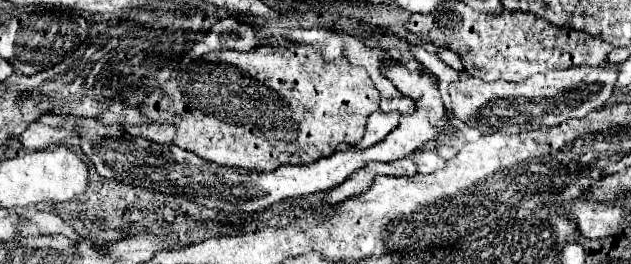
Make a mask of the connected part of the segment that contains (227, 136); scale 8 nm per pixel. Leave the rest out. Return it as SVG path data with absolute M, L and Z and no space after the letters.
M290 42L288 46L260 46L260 48L254 48L250 52L210 52L210 54L204 54L200 56L198 60L190 62L188 66L184 68L176 68L170 76L170 80L158 88L152 90L152 94L142 102L142 112L152 118L154 122L158 124L174 124L176 126L176 138L174 138L174 144L184 148L184 150L190 150L194 152L196 156L208 160L208 162L216 162L220 166L236 166L236 168L248 168L248 170L256 170L256 172L270 172L274 170L276 166L280 164L308 164L308 162L314 162L318 158L326 158L326 156L332 156L336 152L336 146L340 142L346 142L346 144L358 144L364 136L364 126L366 126L366 120L372 112L378 110L378 104L380 104L380 94L376 90L376 86L372 84L370 76L366 74L364 68L358 68L358 66L350 66L346 60L338 58L334 62L324 62L322 60L322 54L312 46L312 44L294 44Z

